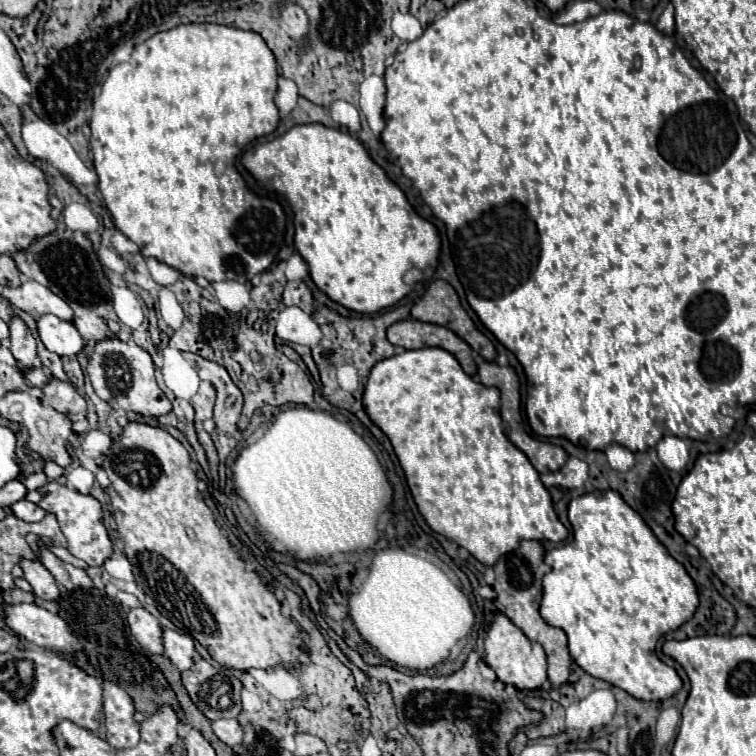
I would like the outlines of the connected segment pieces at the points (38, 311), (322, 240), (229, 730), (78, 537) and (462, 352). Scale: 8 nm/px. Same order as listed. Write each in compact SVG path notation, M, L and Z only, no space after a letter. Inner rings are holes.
M24 279L20 287L4 287L4 295L8 297L12 307L30 313L34 319L40 319L42 315L48 315L48 313L64 321L74 319L74 311L64 299L60 299L48 287L32 279Z
M322 123L294 125L284 135L246 149L242 155L242 165L262 187L282 193L290 201L296 225L296 249L308 263L310 277L316 287L332 301L356 313L376 313L392 307L410 291L402 279L408 269L422 269L425 281L434 275L440 253L438 229L414 211L402 189L378 163L372 161L362 141L350 133L326 127Z
M220 719L212 721L212 731L220 741L224 741L230 747L242 745L242 725L236 719Z
M50 481L40 491L46 493L46 497L38 505L56 515L60 531L68 541L68 551L74 557L84 559L88 565L104 565L104 561L112 555L112 541L108 529L104 527L104 513L100 501L96 501L92 495L82 495L74 489L68 489L66 485L60 485L56 481Z
M404 319L394 323L388 329L388 341L392 345L404 347L404 349L422 349L422 347L442 347L450 351L462 365L462 369L474 377L476 375L476 363L472 359L470 345L460 339L454 331L442 325L434 323L422 323L416 319Z

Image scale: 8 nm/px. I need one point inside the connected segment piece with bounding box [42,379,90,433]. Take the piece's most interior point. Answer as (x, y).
(62, 395)

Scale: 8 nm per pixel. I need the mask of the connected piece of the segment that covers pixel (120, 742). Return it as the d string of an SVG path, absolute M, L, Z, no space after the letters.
M104 681L104 725L108 743L116 749L134 747L140 741L140 723L134 721L134 701L116 683Z

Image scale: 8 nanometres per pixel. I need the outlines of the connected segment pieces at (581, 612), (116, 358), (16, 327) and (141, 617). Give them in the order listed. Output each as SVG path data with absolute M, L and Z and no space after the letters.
M594 491L572 499L568 519L574 529L574 539L546 553L550 571L542 579L542 617L550 625L564 629L570 655L592 677L604 679L642 701L670 699L680 691L682 679L674 667L666 667L666 663L656 657L656 643L662 635L678 629L694 615L698 591L692 577L618 491Z
M120 339L98 341L94 347L94 355L90 357L88 363L88 375L96 395L114 407L152 417L160 417L172 411L172 403L156 383L154 363L150 355L144 349L140 349L134 341L130 343L124 343Z
M10 315L8 327L10 327L8 347L10 347L12 355L14 355L14 359L18 361L18 365L24 367L24 365L38 363L36 339L34 339L32 331L26 327L26 323L18 315Z
M132 609L128 611L128 625L134 633L134 639L140 643L140 647L150 655L164 655L162 645L162 627L154 615L150 615L146 609Z

